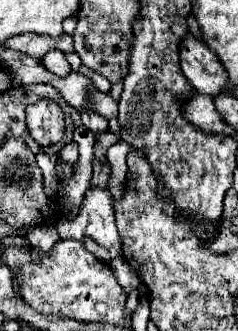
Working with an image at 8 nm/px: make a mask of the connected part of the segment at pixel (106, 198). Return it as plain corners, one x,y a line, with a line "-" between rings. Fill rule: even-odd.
92,187
80,205
80,213
72,223
60,223
58,233
62,239
92,237
106,247
112,257
122,257
122,241
116,229
112,195
106,187

